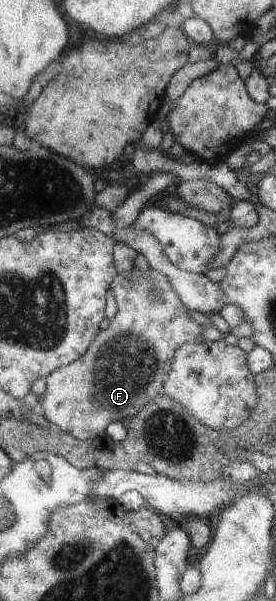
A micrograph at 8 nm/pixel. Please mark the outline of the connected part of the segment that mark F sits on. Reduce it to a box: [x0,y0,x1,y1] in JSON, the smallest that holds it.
[42,265,205,442]

